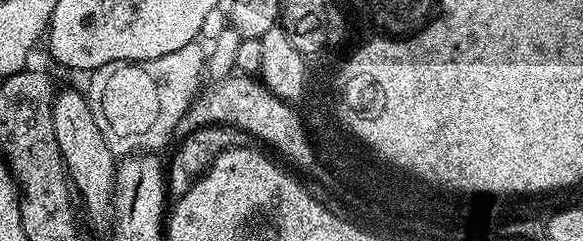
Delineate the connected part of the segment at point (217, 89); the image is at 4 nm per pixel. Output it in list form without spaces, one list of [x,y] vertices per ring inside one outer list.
[[[234,73],[227,79],[210,82],[208,84],[210,87],[206,86],[189,104],[183,117],[179,117],[173,135],[178,140],[182,140],[191,133],[195,133],[195,129],[203,129],[211,125],[234,127],[246,136],[254,135],[258,139],[256,140],[258,144],[266,143],[261,145],[268,148],[270,152],[288,160],[293,159],[293,162],[307,168],[314,168],[312,152],[309,151],[308,143],[304,141],[304,132],[297,123],[297,116],[293,115],[289,107],[281,106],[281,103],[270,98],[266,91],[262,91],[261,87],[249,82],[248,79],[248,75]]]

